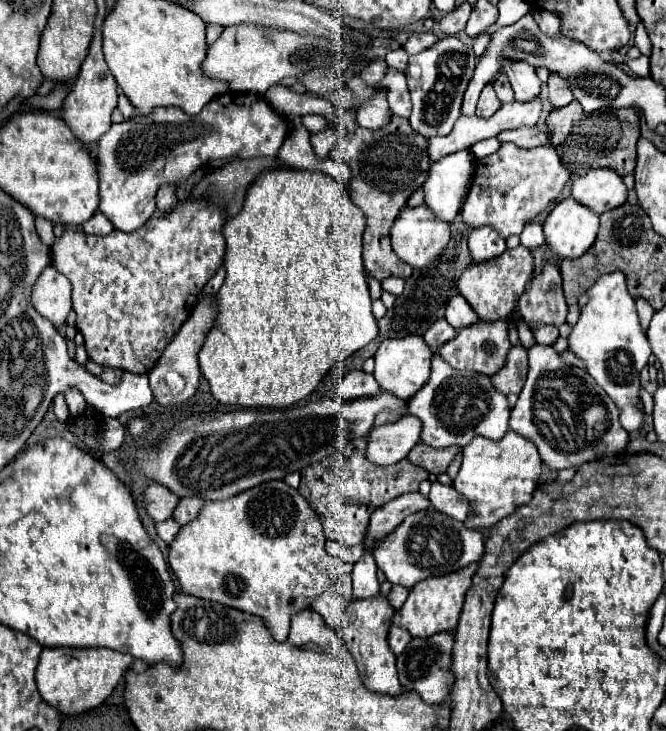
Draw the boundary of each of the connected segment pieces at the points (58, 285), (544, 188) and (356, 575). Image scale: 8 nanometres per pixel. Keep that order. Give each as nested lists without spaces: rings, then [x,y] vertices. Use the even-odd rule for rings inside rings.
[[[47,266],[33,286],[33,308],[41,316],[49,318],[55,328],[63,326],[67,320],[67,314],[71,312],[71,282],[63,274],[59,274],[53,266]]]
[[[501,144],[495,154],[477,162],[481,166],[475,168],[469,194],[461,208],[463,222],[469,228],[491,226],[493,230],[499,230],[503,238],[521,234],[523,226],[535,220],[549,206],[549,202],[553,202],[561,194],[563,186],[569,180],[569,172],[563,168],[557,152],[549,144],[537,148]],[[485,162],[493,162],[493,168],[489,168]]]
[[[367,552],[353,566],[353,596],[355,598],[371,598],[379,594],[377,582],[377,564],[373,556]]]

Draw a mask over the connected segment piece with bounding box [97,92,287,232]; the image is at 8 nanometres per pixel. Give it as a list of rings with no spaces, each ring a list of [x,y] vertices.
[[[227,92],[213,98],[197,116],[179,108],[155,108],[151,114],[137,114],[121,124],[113,124],[97,142],[97,170],[99,170],[99,210],[113,222],[117,230],[133,232],[141,228],[155,212],[155,196],[163,184],[179,186],[195,170],[215,158],[275,158],[281,142],[287,136],[287,120],[255,94]]]

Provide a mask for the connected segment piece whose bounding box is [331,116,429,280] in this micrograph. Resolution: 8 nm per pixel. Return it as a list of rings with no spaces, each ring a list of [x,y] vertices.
[[[393,116],[391,124],[381,130],[365,130],[357,128],[349,132],[331,152],[331,158],[341,160],[351,166],[353,178],[349,186],[351,200],[365,214],[365,234],[363,234],[363,262],[365,270],[377,280],[385,280],[389,276],[409,278],[413,268],[407,266],[393,250],[389,242],[391,222],[395,222],[397,214],[403,210],[407,198],[421,188],[429,170],[427,158],[427,138],[411,130],[407,118]]]

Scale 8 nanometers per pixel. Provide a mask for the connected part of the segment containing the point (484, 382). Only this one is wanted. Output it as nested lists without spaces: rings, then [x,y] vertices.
[[[433,356],[433,368],[429,382],[409,400],[409,412],[423,422],[421,440],[435,448],[445,446],[465,446],[473,436],[485,436],[491,440],[503,438],[509,430],[509,404],[503,394],[499,394],[489,378],[471,370],[451,368],[439,356]]]

